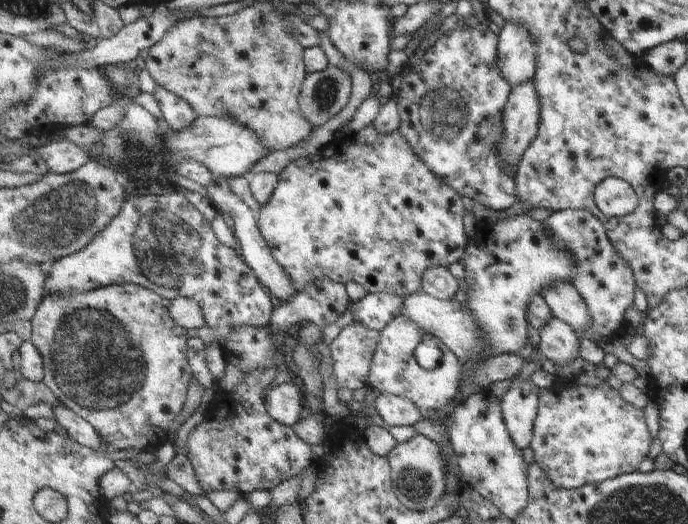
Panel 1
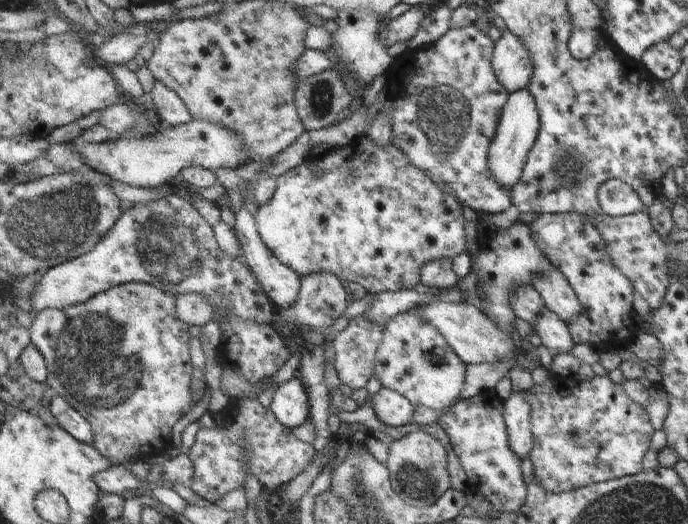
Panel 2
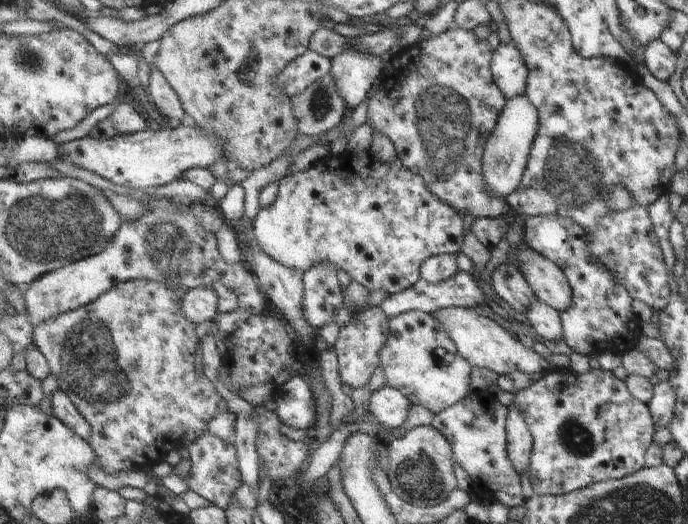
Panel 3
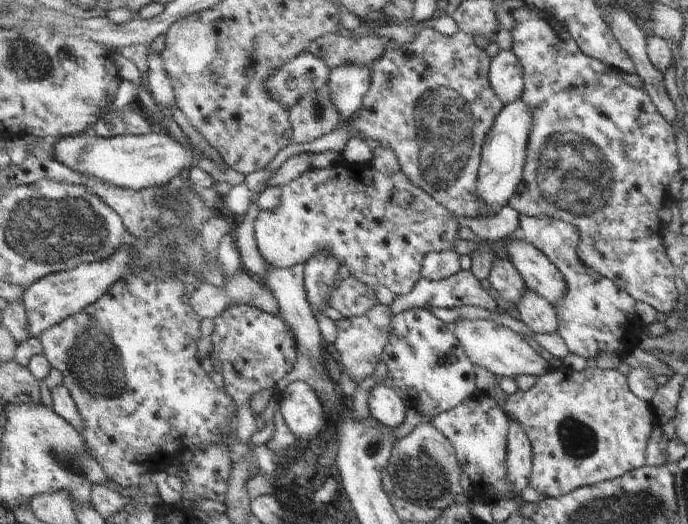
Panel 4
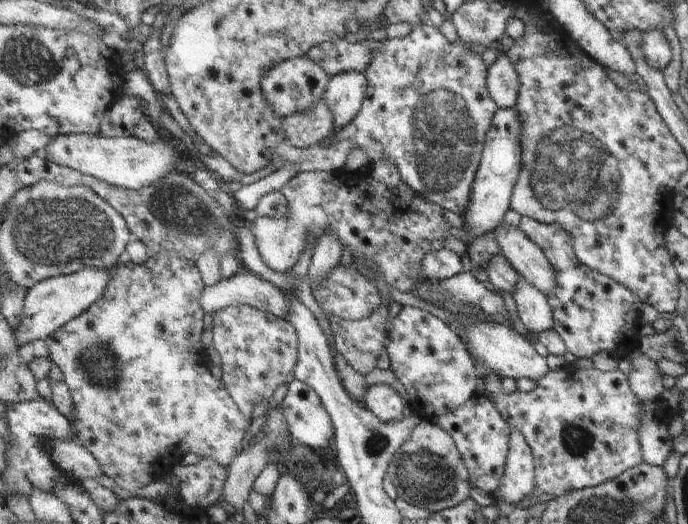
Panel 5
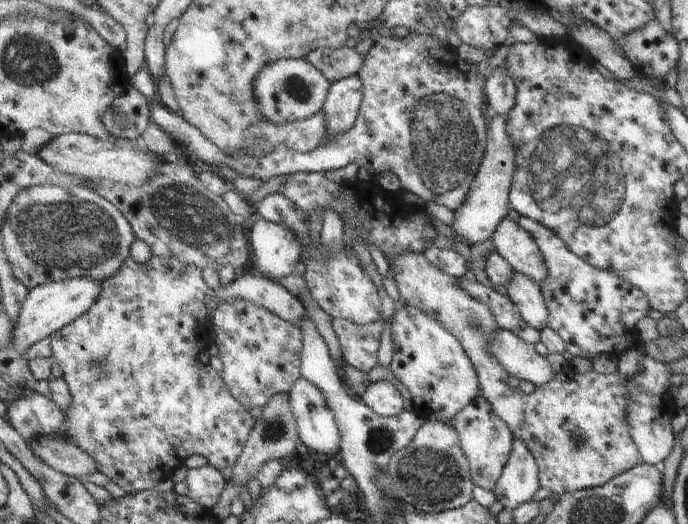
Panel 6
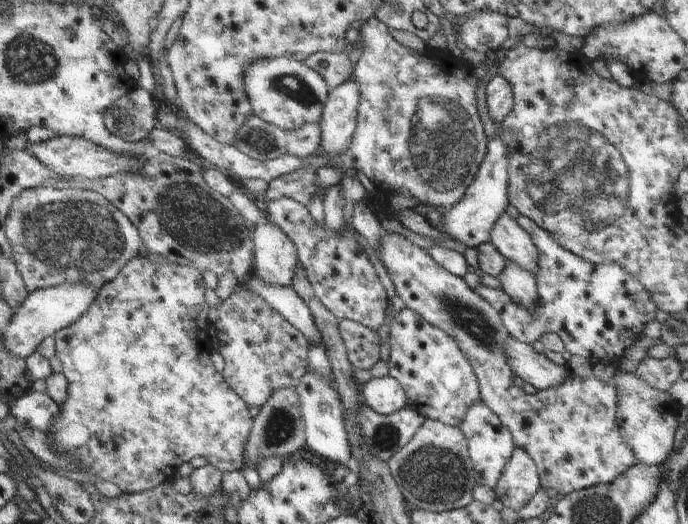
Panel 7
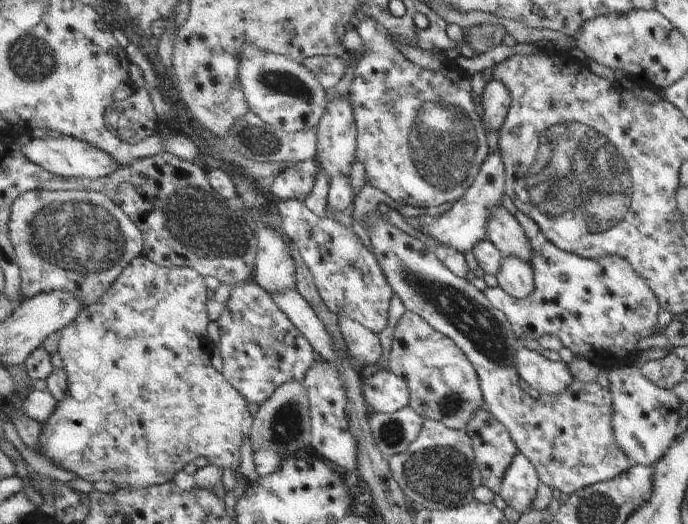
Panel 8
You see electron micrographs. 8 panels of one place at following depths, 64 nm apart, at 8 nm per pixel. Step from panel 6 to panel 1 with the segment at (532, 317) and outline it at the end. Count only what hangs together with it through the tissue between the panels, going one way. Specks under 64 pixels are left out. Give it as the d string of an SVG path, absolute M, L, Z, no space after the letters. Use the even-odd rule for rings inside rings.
M554 317L539 330L540 352L557 366L567 368L573 360L581 358L580 336L563 320Z

